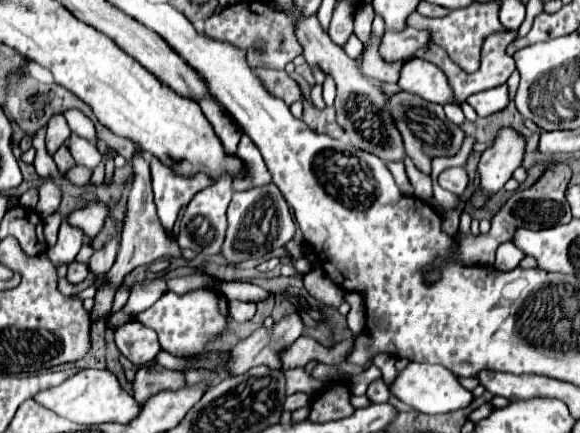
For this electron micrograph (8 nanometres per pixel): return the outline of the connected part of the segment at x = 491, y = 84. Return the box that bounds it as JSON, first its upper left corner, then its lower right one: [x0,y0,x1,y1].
[414,31,518,101]

